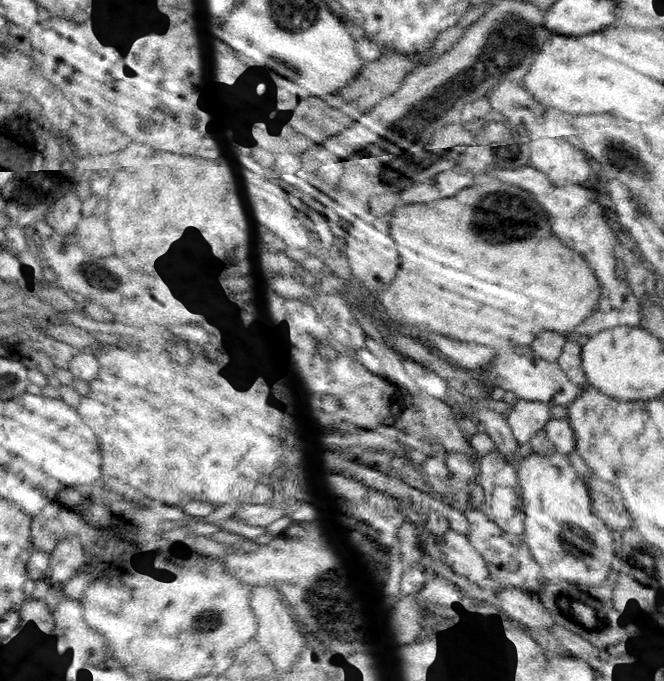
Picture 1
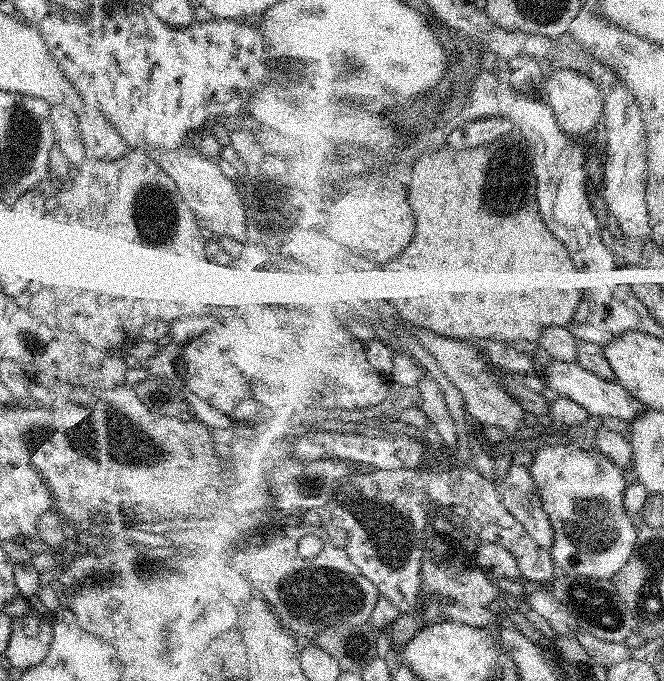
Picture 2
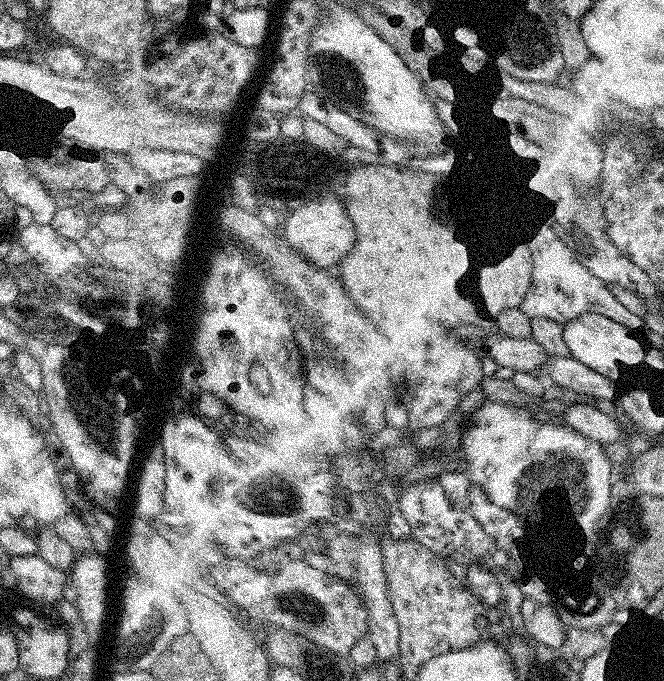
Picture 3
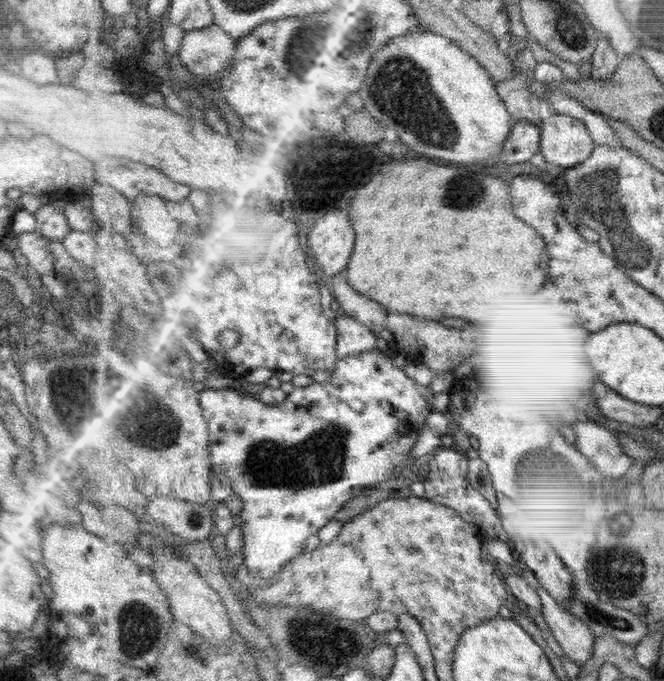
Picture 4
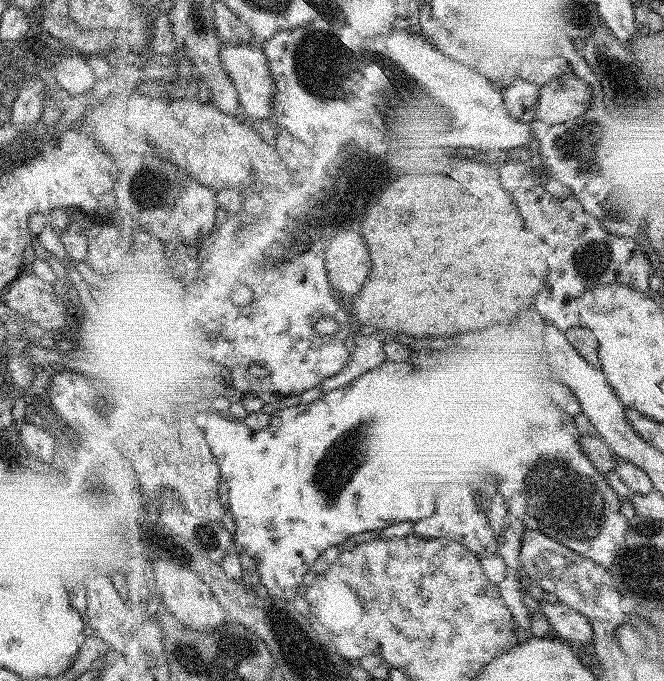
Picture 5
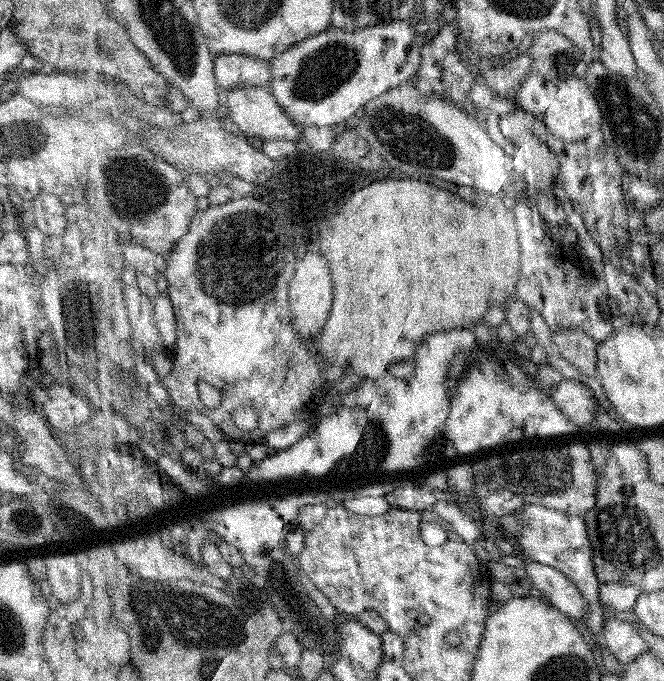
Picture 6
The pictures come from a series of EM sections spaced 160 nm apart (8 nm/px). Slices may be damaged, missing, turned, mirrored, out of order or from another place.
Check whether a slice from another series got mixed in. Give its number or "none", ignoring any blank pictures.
none

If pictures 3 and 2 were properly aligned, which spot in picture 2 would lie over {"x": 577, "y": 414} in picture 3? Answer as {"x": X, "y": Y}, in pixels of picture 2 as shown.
{"x": 615, "y": 443}

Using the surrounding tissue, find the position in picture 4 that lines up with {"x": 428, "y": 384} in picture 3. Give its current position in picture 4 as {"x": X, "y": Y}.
{"x": 440, "y": 367}

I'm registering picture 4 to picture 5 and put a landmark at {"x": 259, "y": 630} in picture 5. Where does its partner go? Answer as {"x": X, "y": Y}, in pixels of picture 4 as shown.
{"x": 252, "y": 612}

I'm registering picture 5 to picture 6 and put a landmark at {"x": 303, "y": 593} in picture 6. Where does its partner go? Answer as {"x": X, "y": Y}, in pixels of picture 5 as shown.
{"x": 310, "y": 640}

